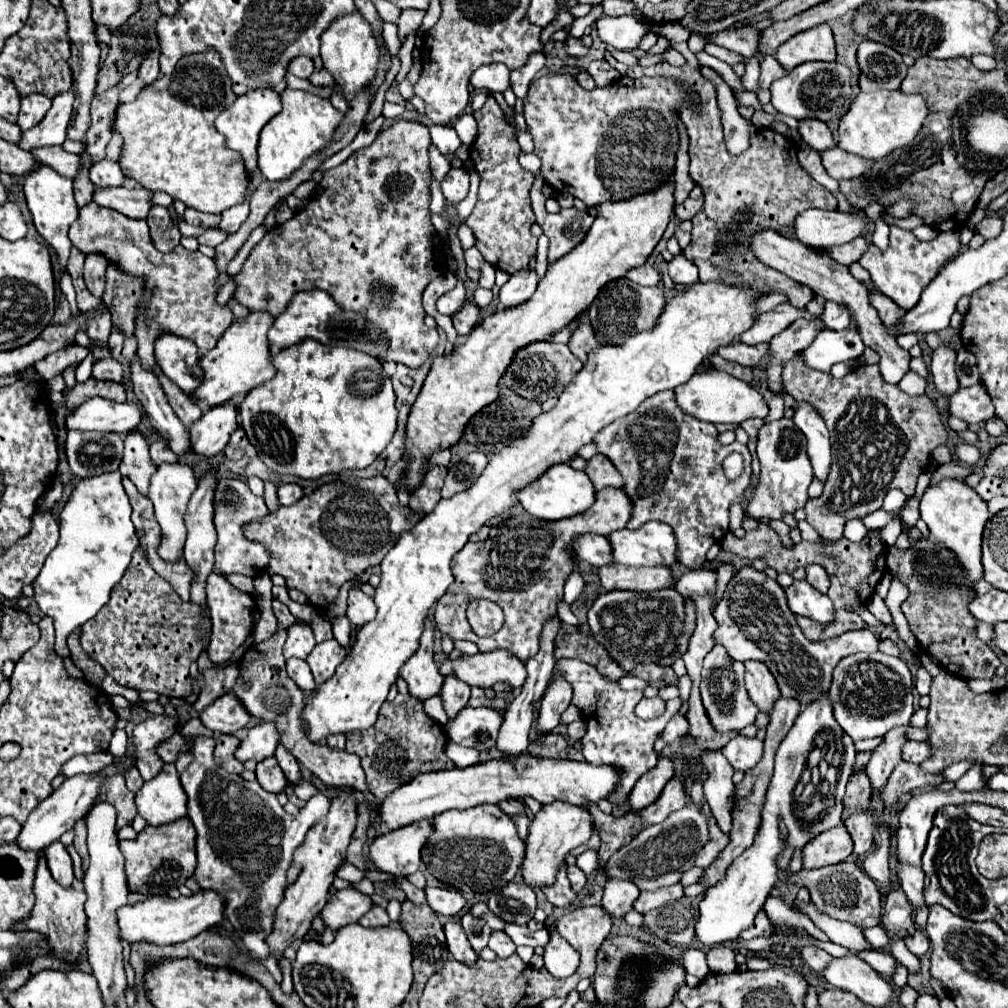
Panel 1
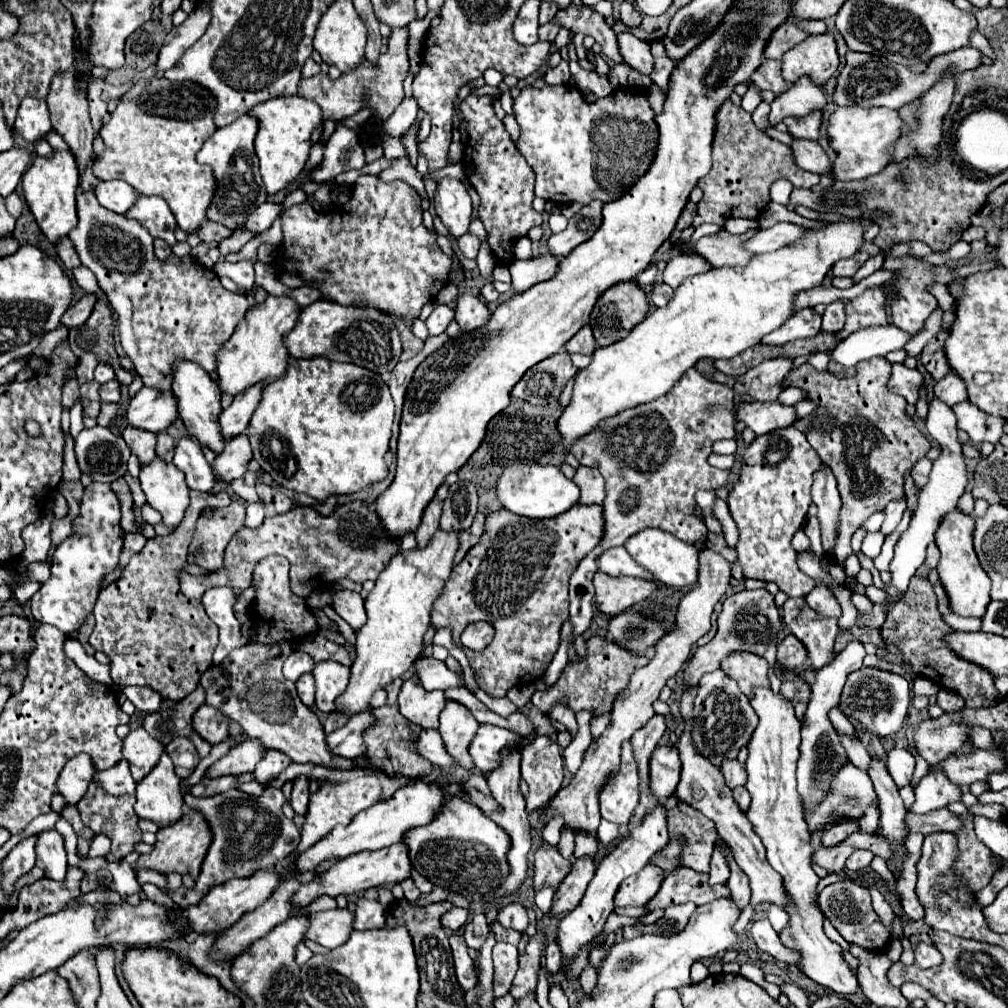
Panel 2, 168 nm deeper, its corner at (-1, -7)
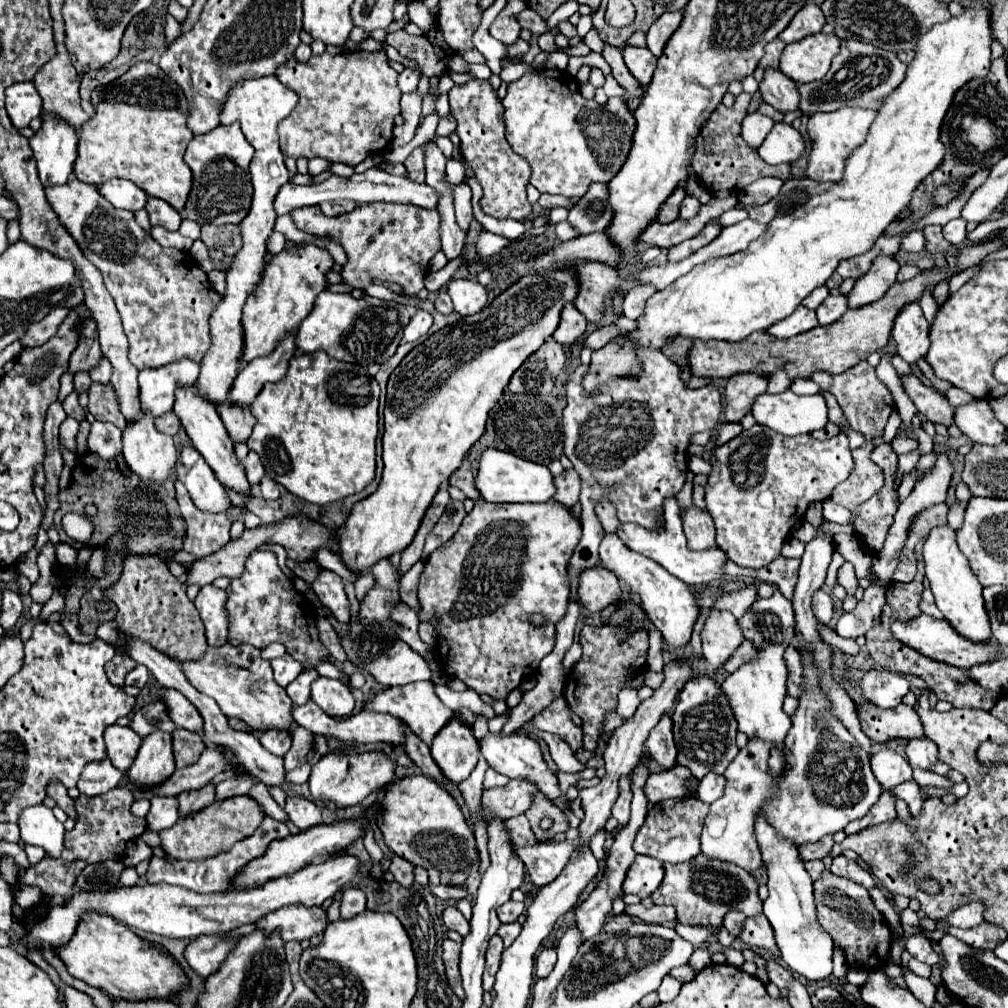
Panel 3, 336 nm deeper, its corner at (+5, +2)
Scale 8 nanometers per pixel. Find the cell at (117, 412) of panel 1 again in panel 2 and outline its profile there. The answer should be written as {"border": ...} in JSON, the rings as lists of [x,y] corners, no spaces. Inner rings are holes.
{"border":[[[143,386],[135,398],[131,398],[129,410],[123,418],[113,418],[113,424],[119,428],[135,426],[149,432],[163,432],[177,420],[177,400],[171,390],[157,390]]]}

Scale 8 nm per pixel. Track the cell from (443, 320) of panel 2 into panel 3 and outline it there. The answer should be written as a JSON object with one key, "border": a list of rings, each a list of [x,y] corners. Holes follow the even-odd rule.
{"border":[[[417,309],[409,321],[409,325],[405,327],[405,335],[403,339],[405,341],[415,341],[419,337],[423,337],[433,325],[433,315],[429,315],[429,311],[423,311],[423,309]]]}

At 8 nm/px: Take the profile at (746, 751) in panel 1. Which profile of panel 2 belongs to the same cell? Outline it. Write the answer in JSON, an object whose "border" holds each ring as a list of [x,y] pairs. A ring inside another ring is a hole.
{"border":[[[727,760],[727,762],[723,762],[721,774],[723,774],[725,784],[727,784],[731,790],[737,788],[737,786],[745,786],[745,782],[747,782],[747,772],[745,772],[745,768],[739,764],[739,760]]]}

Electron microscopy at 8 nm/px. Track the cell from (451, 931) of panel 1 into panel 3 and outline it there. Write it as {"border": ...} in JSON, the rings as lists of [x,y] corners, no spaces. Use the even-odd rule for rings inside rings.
{"border":[[[445,939],[445,943],[443,943],[445,973],[447,973],[447,979],[449,979],[451,989],[457,993],[459,999],[463,999],[465,993],[463,993],[461,975],[459,975],[459,951],[461,951],[461,945],[459,945],[459,943],[455,943],[455,941],[451,941],[451,939]]]}

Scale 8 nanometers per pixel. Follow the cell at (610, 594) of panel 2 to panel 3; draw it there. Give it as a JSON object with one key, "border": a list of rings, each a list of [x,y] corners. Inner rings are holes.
{"border":[[[603,565],[589,567],[585,569],[585,573],[581,573],[577,599],[589,611],[603,611],[605,607],[617,603],[621,597],[623,589],[619,585],[619,579]]]}

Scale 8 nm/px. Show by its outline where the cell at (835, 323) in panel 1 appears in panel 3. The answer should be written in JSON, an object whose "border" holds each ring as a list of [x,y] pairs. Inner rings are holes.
{"border":[[[829,295],[817,307],[819,325],[831,325],[831,323],[835,323],[845,311],[847,311],[847,297],[843,297],[843,295]]]}

